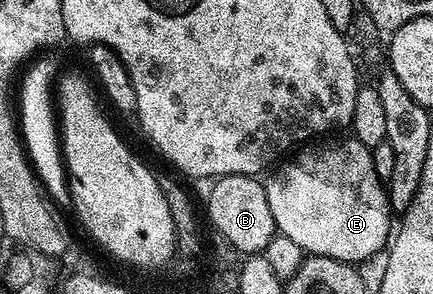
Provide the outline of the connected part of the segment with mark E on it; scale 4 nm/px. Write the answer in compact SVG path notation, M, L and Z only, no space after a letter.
M346 137L342 143L333 143L330 147L308 147L301 149L306 151L298 150L289 157L294 159L286 158L268 176L270 179L264 180L267 206L271 209L277 231L291 237L291 241L295 241L309 255L322 255L354 265L371 257L371 253L386 250L391 239L391 208L386 184L375 173L372 150L352 137Z

